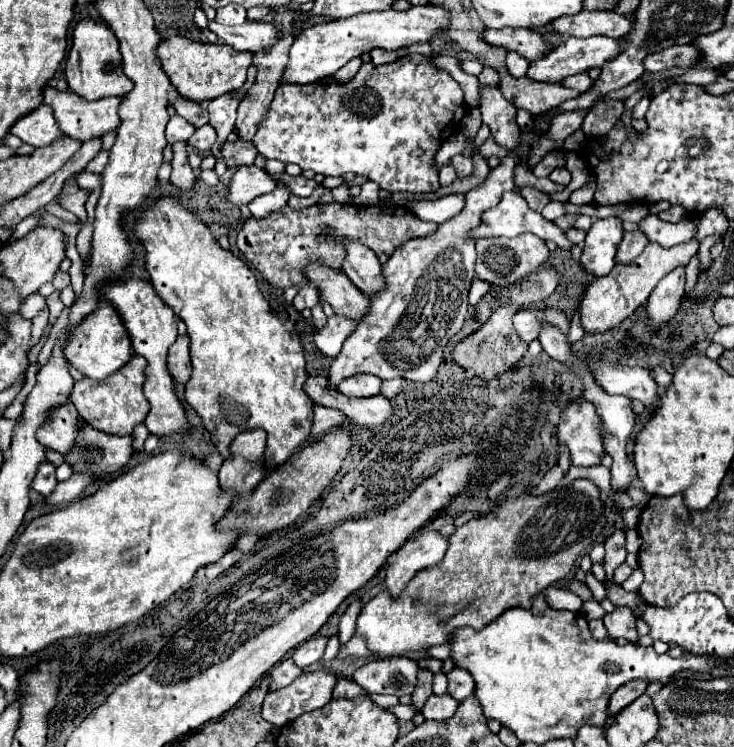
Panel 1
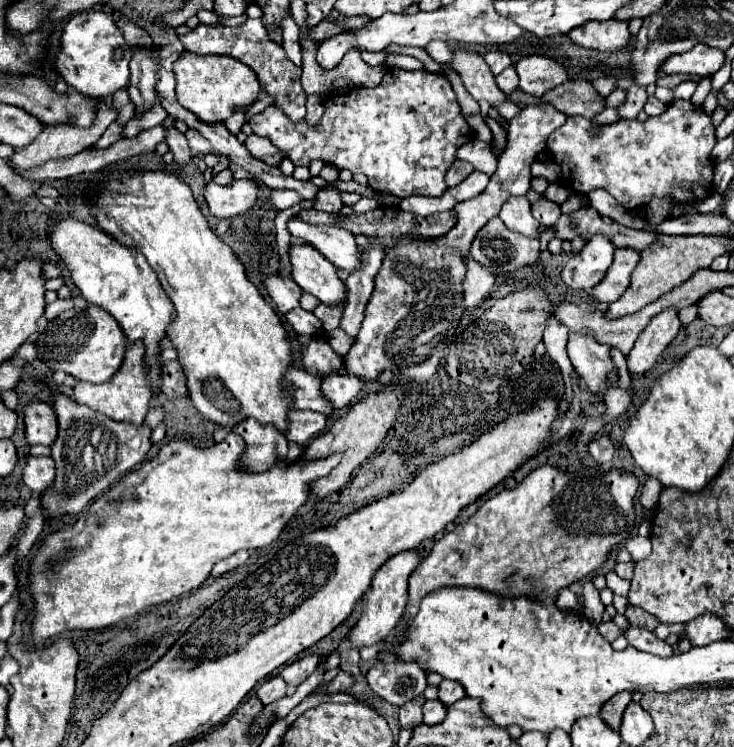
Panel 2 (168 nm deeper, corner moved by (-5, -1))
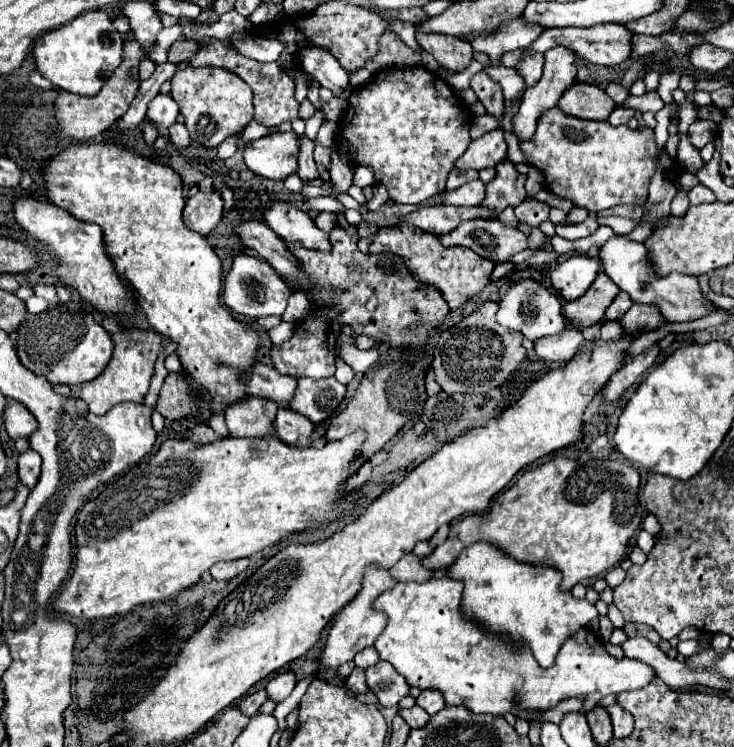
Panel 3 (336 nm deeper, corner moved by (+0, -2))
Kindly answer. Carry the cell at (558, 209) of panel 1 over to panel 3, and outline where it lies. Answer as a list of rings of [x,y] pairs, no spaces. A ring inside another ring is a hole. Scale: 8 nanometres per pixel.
[[[525,199],[521,205],[515,207],[515,215],[529,227],[541,227],[541,223],[549,219],[549,209],[551,207],[547,203],[541,203],[537,199]]]

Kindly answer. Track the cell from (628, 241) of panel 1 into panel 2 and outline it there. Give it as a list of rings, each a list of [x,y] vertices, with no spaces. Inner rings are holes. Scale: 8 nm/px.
[[[618,248],[614,252],[614,262],[608,268],[604,280],[592,288],[592,298],[596,302],[606,302],[612,304],[618,300],[618,296],[624,294],[624,290],[630,284],[630,274],[638,264],[638,252],[630,248]]]

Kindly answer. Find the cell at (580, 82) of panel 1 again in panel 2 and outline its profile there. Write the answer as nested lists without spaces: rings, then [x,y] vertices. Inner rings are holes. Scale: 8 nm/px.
[[[600,78],[592,82],[594,88],[598,88],[598,92],[602,92],[602,96],[610,96],[616,90],[616,80],[614,78]]]

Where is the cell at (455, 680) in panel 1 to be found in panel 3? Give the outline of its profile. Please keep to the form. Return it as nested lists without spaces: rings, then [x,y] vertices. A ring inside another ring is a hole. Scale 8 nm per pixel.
[[[429,689],[429,691],[421,691],[421,695],[417,697],[417,705],[423,707],[429,715],[435,715],[445,707],[445,699],[435,689]]]

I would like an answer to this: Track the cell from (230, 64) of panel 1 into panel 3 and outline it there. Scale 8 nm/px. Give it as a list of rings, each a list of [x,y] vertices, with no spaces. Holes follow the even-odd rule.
[[[187,67],[173,75],[171,97],[177,101],[195,143],[217,147],[227,135],[241,133],[253,119],[253,91],[241,77],[217,67]]]

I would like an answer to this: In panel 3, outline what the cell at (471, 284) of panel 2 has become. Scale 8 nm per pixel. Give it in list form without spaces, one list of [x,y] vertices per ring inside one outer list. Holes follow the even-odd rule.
[[[401,223],[395,227],[381,227],[375,233],[373,243],[369,245],[369,253],[381,253],[381,251],[399,253],[405,259],[407,267],[413,271],[413,275],[419,277],[419,281],[431,283],[443,293],[451,309],[463,307],[471,297],[475,297],[481,289],[485,289],[491,283],[491,273],[495,267],[493,261],[479,257],[471,249],[457,247],[457,245],[445,247],[439,235],[425,233],[423,229],[417,229],[415,225],[409,223]]]

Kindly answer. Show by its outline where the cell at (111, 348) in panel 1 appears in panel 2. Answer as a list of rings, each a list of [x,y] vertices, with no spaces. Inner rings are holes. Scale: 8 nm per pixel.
[[[88,306],[84,310],[74,310],[70,314],[56,316],[48,320],[46,326],[36,334],[38,360],[42,360],[50,370],[62,370],[78,380],[86,382],[106,382],[120,368],[126,352],[126,336],[118,322],[102,308]]]

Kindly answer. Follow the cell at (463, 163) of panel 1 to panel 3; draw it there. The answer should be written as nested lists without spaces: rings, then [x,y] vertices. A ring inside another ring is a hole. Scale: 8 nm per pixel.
[[[481,179],[469,181],[459,189],[441,193],[441,205],[479,205],[485,197],[485,183]]]

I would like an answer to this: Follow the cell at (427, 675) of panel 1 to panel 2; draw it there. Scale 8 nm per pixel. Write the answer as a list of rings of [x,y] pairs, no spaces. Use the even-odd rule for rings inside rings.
[[[418,696],[414,700],[410,700],[410,704],[400,706],[400,728],[414,728],[418,724],[422,724],[422,706],[424,706],[424,696]]]

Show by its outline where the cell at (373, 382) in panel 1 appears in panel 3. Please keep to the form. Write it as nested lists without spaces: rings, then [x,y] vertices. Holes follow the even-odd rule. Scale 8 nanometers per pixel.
[[[335,377],[327,379],[299,379],[297,393],[291,401],[291,409],[309,417],[313,423],[321,423],[335,413],[335,405],[339,405],[345,397],[345,385],[335,381]]]

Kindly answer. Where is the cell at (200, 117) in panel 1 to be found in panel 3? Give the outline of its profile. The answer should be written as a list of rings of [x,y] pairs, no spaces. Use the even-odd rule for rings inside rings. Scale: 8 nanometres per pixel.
[[[129,1],[123,7],[123,13],[131,23],[131,31],[135,33],[135,39],[141,45],[141,51],[147,57],[151,57],[155,49],[157,33],[163,29],[153,5],[149,1]]]

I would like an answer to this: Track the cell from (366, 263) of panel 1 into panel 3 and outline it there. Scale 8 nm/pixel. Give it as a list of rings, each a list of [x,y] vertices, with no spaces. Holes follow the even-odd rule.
[[[277,201],[267,205],[265,221],[285,243],[303,245],[305,249],[315,249],[321,253],[327,253],[329,247],[333,247],[329,233],[319,229],[315,221],[293,203]]]

